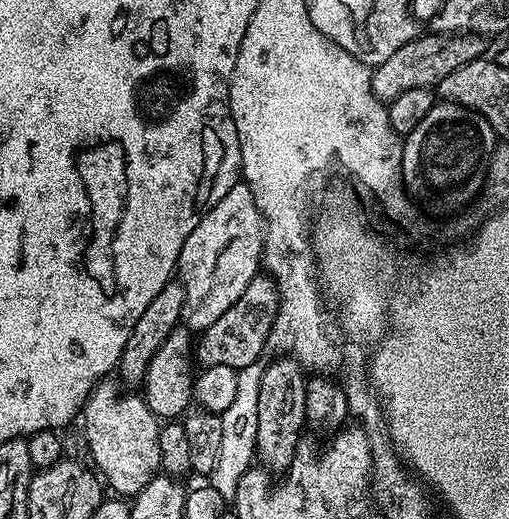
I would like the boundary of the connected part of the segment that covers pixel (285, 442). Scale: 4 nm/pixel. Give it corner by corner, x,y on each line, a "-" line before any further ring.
278,355
275,361
263,368
260,375
260,395
256,403
256,439
254,451
257,460
271,474
281,475
292,463
298,442
303,438
302,428
307,428
306,382
307,374
293,356

